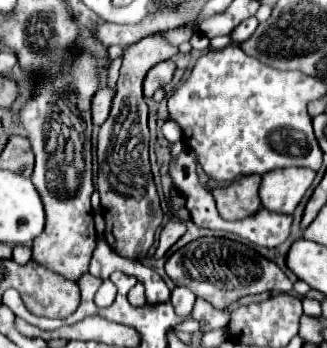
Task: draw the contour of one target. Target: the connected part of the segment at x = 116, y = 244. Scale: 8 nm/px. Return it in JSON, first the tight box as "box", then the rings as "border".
{"box":[96,34,178,260],"border":[[[160,34],[146,36],[124,48],[120,78],[116,94],[112,98],[110,116],[98,132],[96,190],[100,194],[100,204],[106,220],[104,238],[116,254],[132,260],[146,256],[148,248],[154,244],[154,234],[162,224],[160,200],[156,194],[148,160],[148,106],[142,96],[142,82],[144,74],[156,62],[170,60],[174,54],[178,54],[178,48],[170,46]]]}

